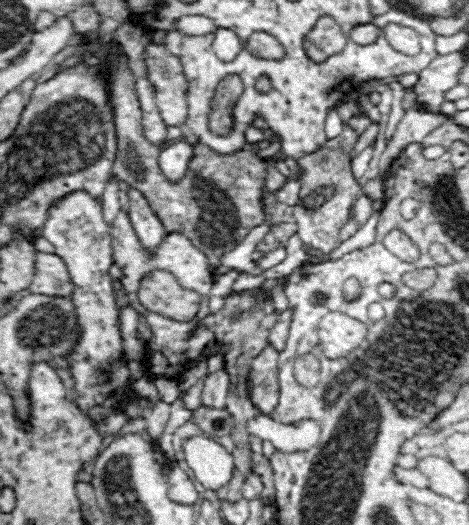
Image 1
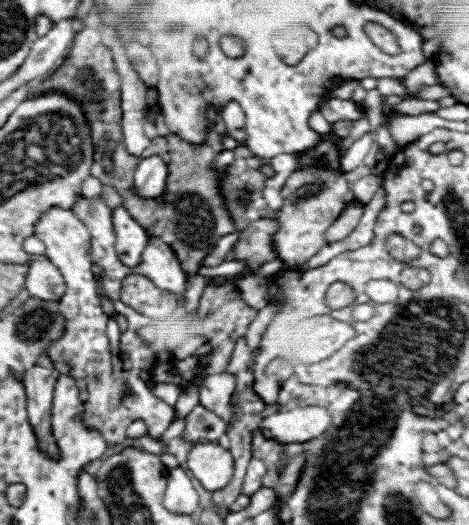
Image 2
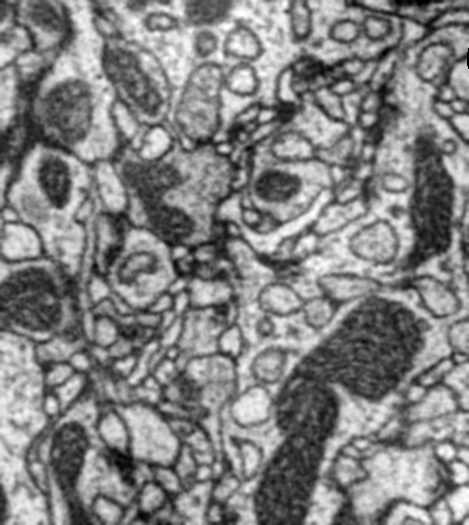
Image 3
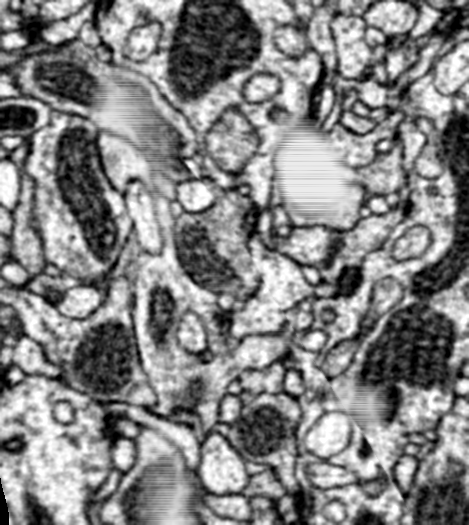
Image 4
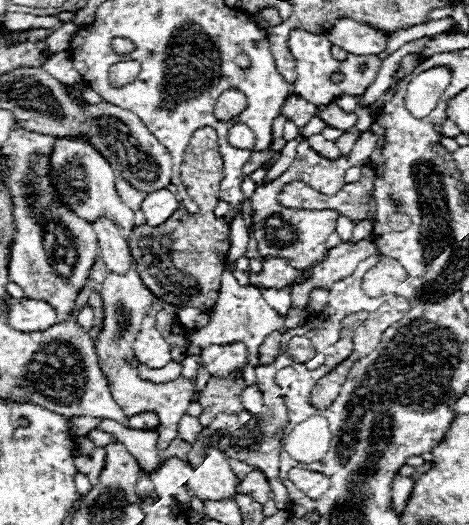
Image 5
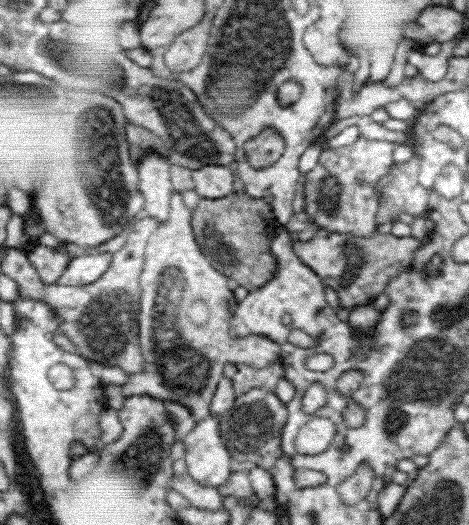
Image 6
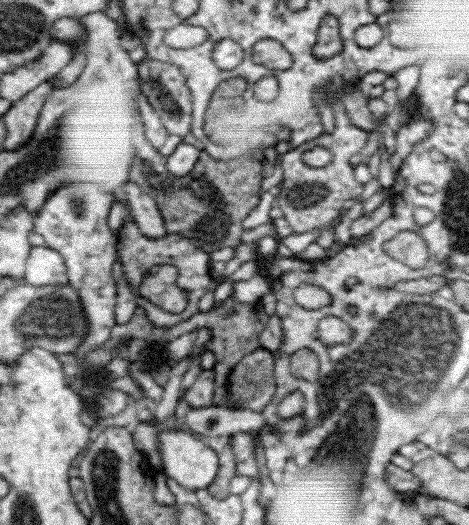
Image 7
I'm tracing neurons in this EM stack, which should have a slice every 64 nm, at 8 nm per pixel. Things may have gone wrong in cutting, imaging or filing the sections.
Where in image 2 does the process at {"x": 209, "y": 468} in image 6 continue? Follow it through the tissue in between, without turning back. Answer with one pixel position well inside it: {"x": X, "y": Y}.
{"x": 214, "y": 468}

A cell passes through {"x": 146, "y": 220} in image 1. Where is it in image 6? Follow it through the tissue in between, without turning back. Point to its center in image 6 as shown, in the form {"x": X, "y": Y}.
{"x": 155, "y": 181}

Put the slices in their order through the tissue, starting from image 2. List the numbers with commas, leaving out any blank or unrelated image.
2, 1, 7, 3, 5, 4, 6

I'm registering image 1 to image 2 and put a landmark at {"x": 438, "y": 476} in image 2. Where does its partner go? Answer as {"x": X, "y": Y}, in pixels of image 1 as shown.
{"x": 418, "y": 481}

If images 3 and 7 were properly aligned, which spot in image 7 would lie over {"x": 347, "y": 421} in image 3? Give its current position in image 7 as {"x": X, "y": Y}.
{"x": 387, "y": 424}

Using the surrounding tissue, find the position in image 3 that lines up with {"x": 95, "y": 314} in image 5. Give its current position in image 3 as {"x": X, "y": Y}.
{"x": 80, "y": 243}

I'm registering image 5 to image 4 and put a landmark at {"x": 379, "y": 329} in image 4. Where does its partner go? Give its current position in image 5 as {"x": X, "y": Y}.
{"x": 378, "y": 344}

